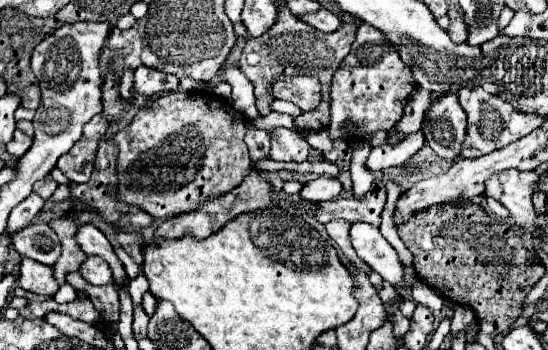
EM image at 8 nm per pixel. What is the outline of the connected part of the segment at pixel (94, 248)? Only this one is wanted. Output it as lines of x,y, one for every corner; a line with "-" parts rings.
86,224
86,226
80,226
78,232
76,232
76,242
80,244
80,248
86,252
86,254
96,254
100,258
104,258
110,268
114,270
114,280
120,284
124,282
128,276
124,272
124,266
122,262
118,260
112,244
108,242
108,238
94,226
94,224

